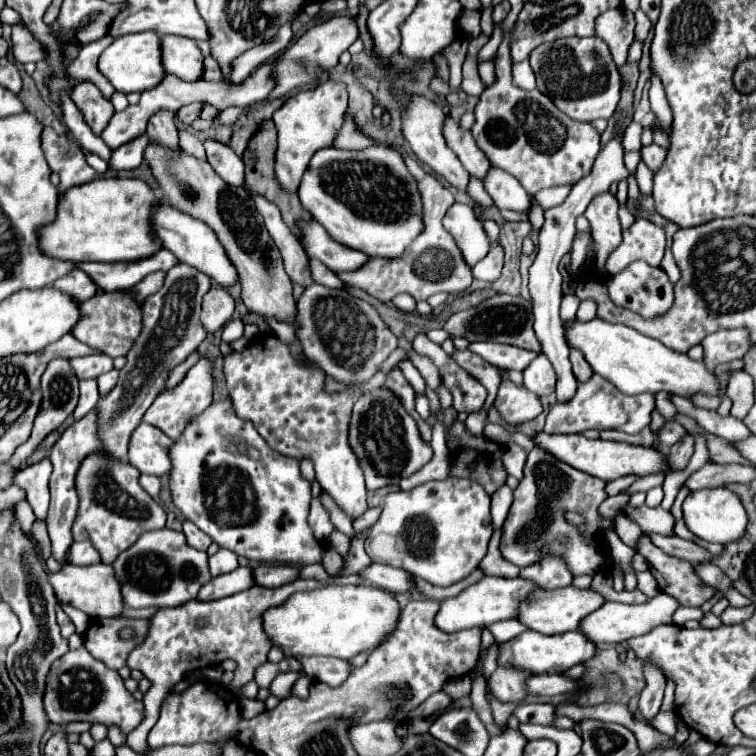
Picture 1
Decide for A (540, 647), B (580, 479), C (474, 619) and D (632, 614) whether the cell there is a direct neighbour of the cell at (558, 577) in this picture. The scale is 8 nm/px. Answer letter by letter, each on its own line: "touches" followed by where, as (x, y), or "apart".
A: apart
B: touches (553, 557)
C: touches (529, 580)
D: apart

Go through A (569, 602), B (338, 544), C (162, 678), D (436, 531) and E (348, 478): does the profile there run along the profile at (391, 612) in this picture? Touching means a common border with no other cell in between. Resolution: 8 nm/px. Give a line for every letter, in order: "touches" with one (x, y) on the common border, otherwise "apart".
A: apart
B: apart
C: touches (277, 606)
D: apart
E: apart

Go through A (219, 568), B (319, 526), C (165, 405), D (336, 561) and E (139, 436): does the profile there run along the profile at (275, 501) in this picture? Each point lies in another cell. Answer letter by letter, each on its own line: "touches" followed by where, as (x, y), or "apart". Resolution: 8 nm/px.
A: touches (230, 550)
B: touches (310, 525)
C: touches (191, 419)
D: touches (323, 554)
E: touches (169, 458)

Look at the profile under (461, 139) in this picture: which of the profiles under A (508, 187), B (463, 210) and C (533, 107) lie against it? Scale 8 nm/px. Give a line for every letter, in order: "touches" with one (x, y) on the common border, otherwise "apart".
A: touches (487, 173)
B: apart
C: touches (480, 148)

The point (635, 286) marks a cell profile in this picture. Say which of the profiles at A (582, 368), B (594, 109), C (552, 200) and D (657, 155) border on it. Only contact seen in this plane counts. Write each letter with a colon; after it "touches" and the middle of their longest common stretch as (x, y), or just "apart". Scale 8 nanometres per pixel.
A: apart
B: apart
C: apart
D: apart

